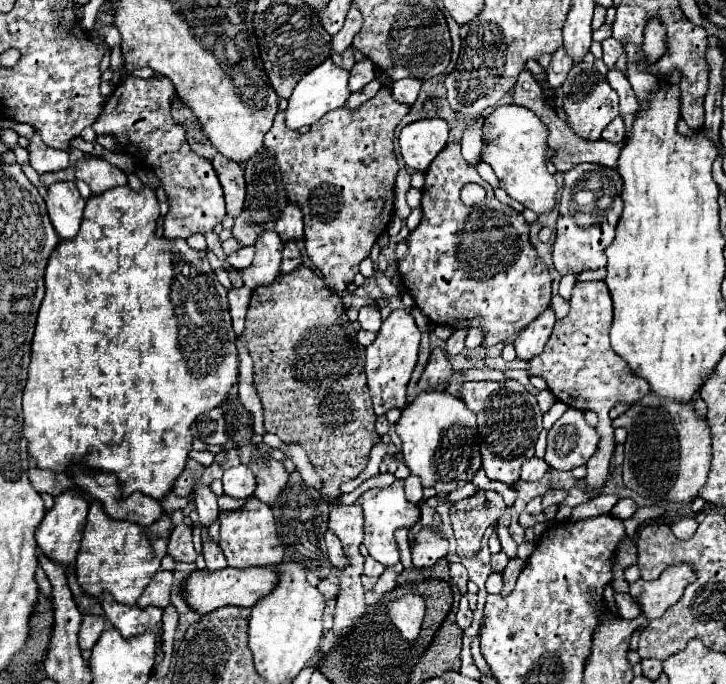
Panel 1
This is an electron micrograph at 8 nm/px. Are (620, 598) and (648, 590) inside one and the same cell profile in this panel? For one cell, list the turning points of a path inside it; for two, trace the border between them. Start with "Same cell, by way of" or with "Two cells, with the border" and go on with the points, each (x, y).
Two cells, with the border (629, 593), (640, 604), (640, 607), (642, 608), (642, 614)

